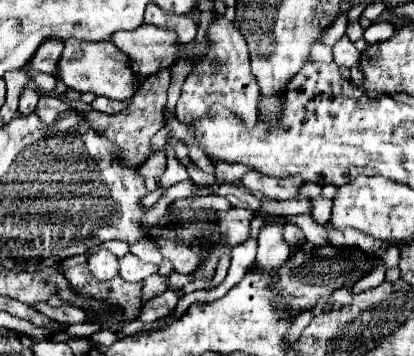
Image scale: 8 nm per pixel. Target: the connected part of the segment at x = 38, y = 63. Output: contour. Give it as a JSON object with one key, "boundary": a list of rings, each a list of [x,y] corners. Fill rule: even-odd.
{"boundary":[[[49,40],[49,42],[41,42],[41,46],[37,48],[37,54],[31,60],[31,66],[39,72],[47,72],[53,74],[55,72],[55,64],[61,56],[63,50],[63,42],[61,40]]]}

